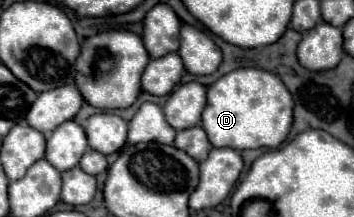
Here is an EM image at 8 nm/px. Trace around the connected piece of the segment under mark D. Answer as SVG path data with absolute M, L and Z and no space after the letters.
M235 69L207 87L207 107L201 119L203 119L203 129L207 131L207 137L213 147L231 147L235 151L259 149L259 147L275 149L289 135L293 123L293 107L295 107L293 97L277 75L265 69Z

